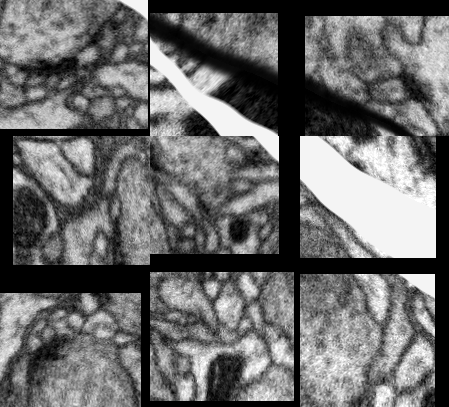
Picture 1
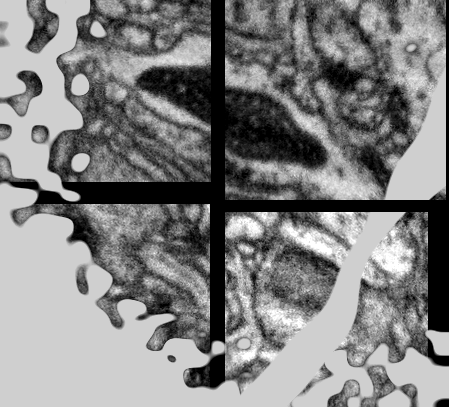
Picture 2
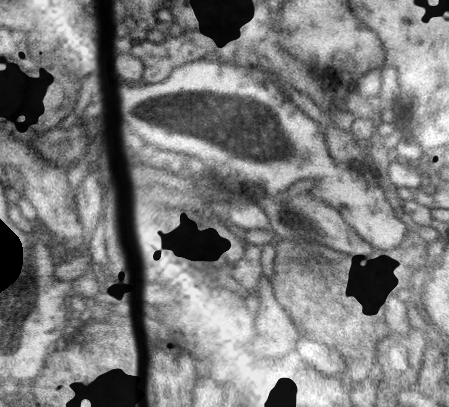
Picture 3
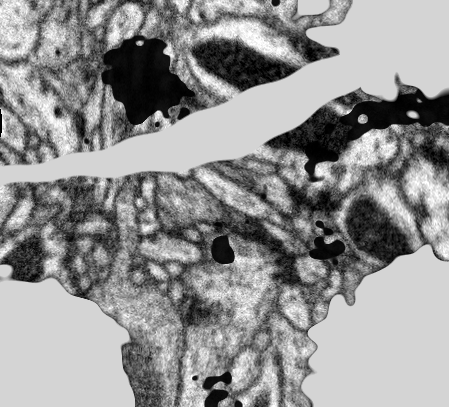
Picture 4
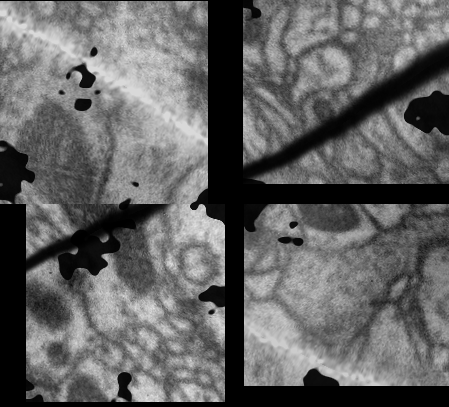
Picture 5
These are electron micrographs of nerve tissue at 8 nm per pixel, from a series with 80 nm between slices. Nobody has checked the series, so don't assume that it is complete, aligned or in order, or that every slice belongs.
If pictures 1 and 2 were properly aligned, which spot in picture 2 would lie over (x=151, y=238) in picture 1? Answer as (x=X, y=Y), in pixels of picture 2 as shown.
(x=152, y=218)

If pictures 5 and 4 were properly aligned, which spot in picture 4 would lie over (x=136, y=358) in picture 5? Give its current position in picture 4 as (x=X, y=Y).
(x=412, y=145)

